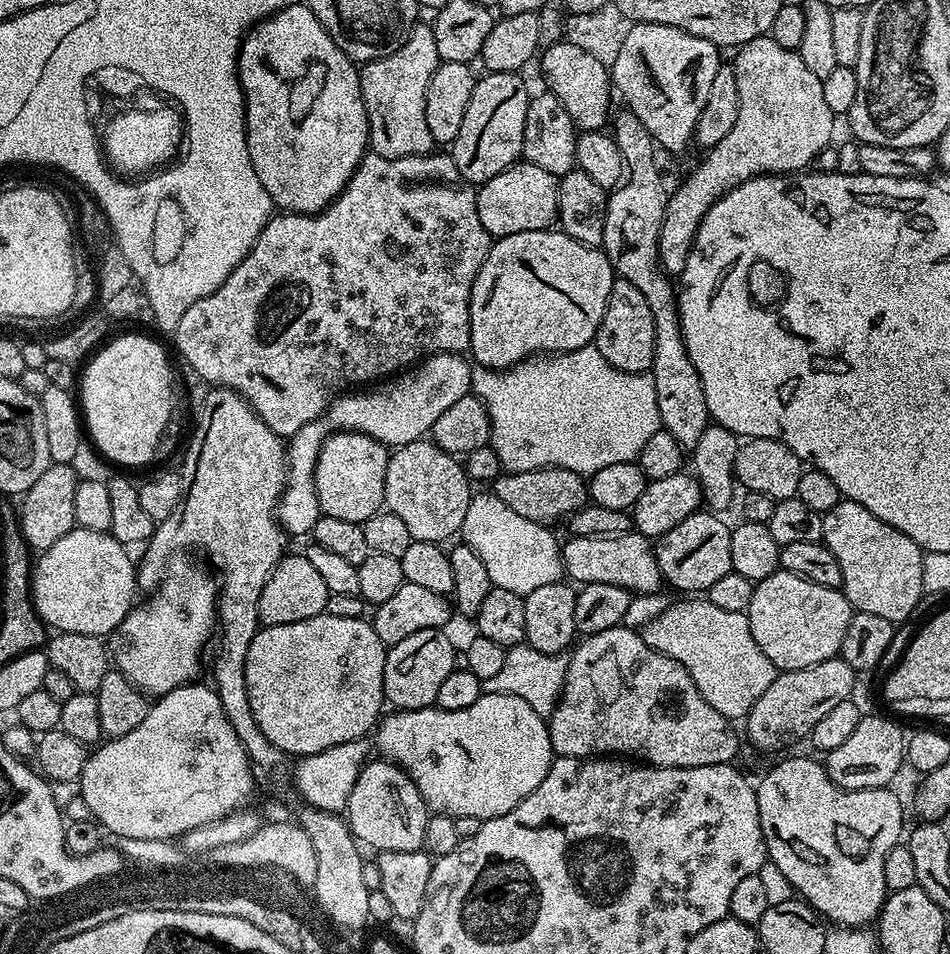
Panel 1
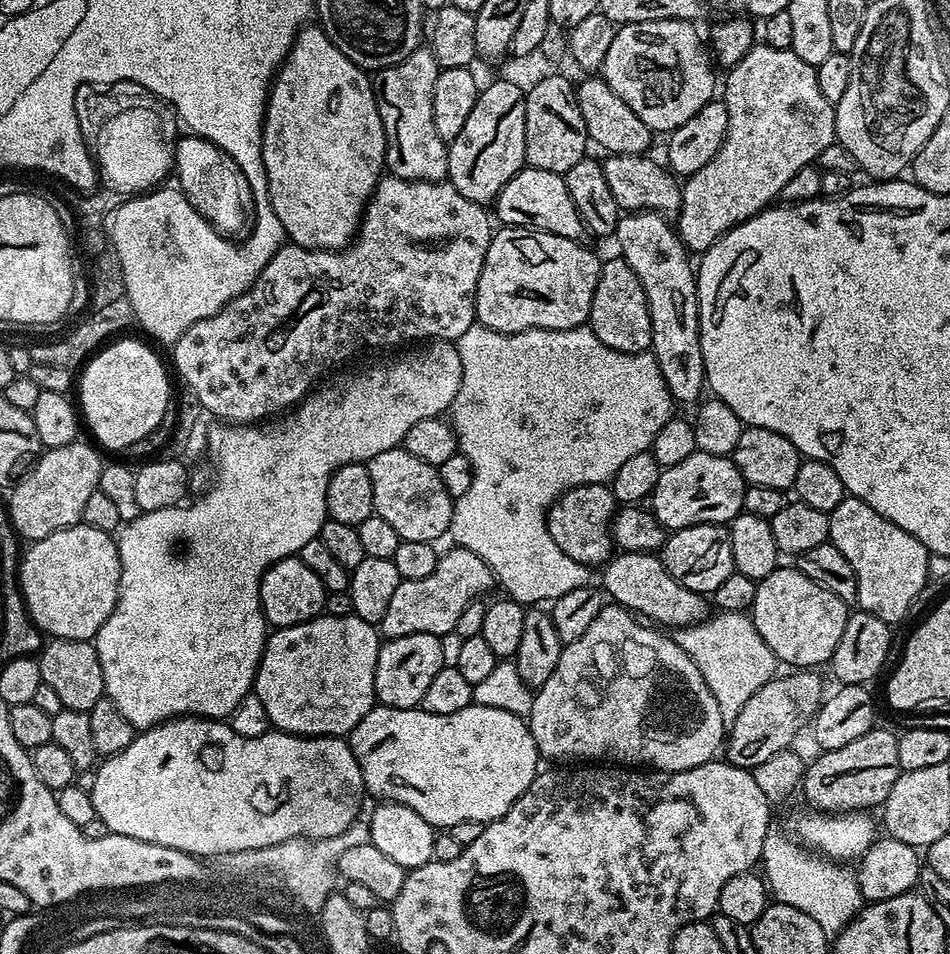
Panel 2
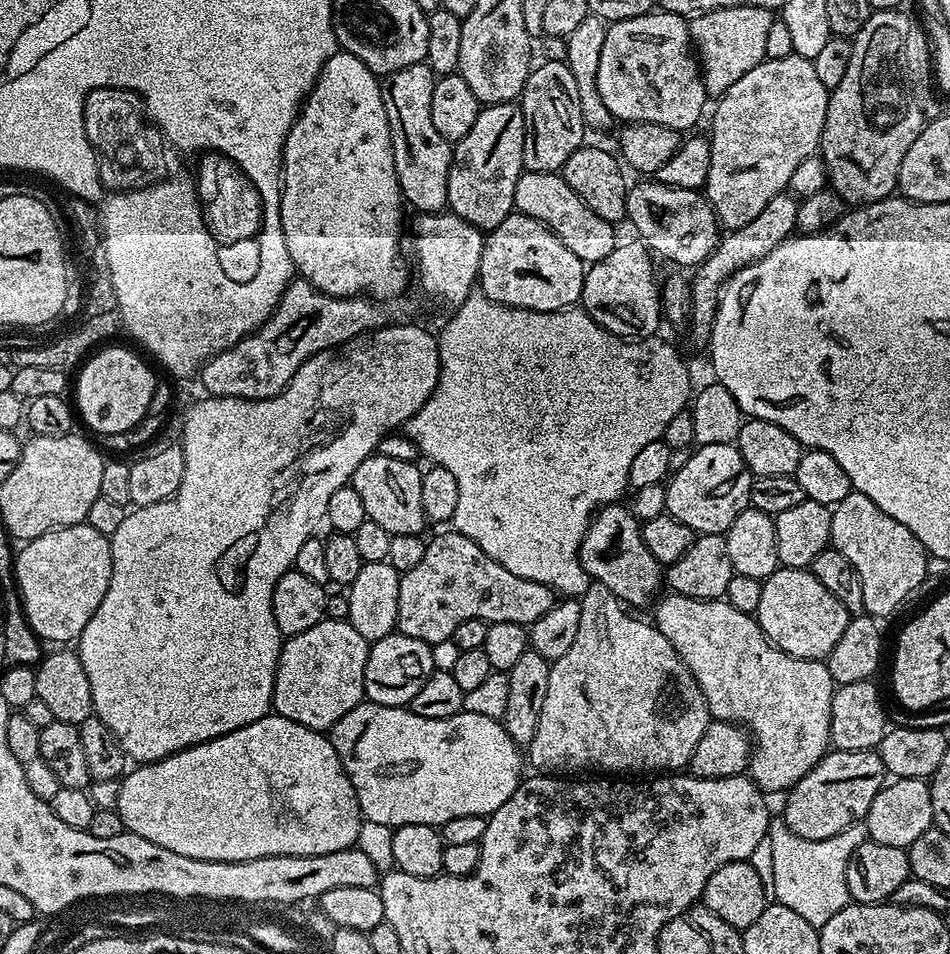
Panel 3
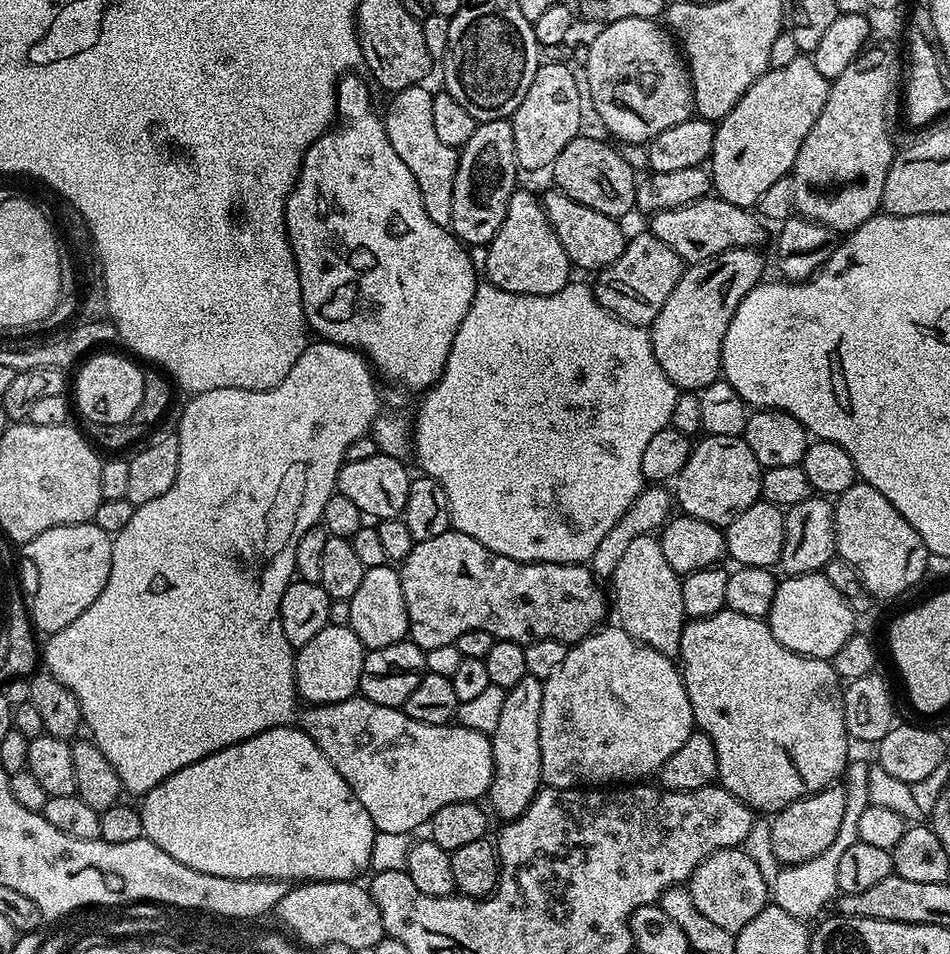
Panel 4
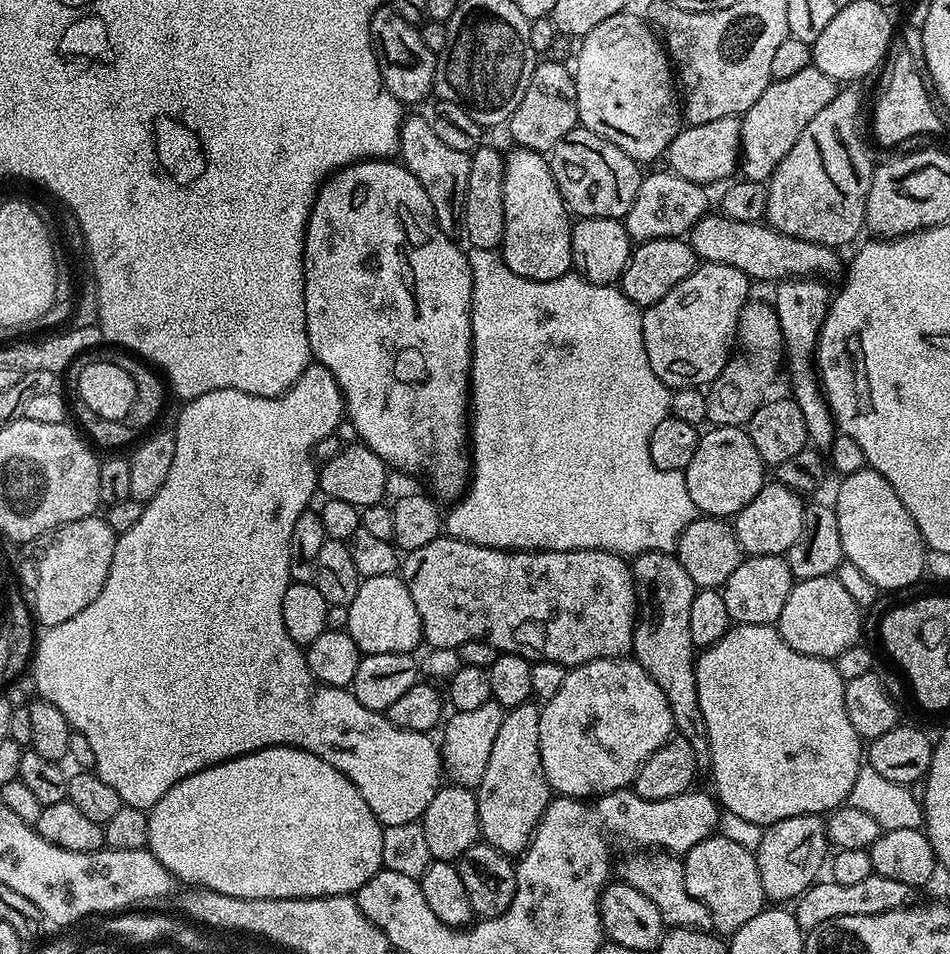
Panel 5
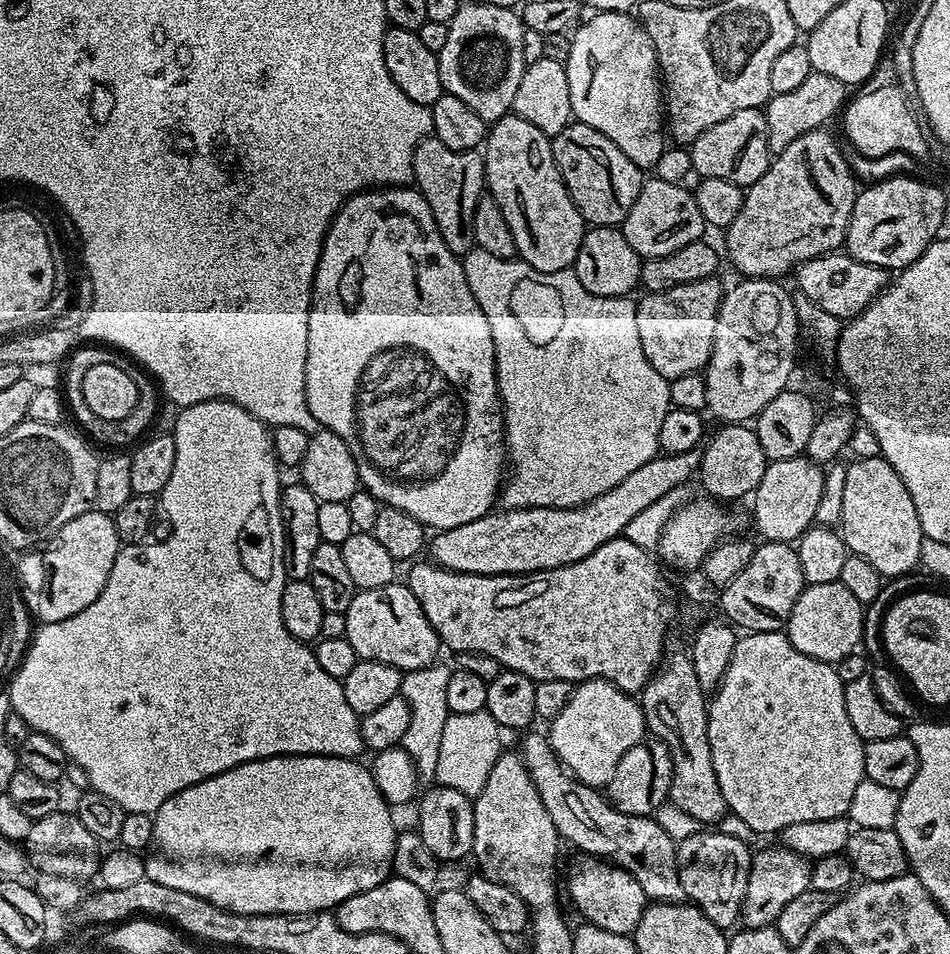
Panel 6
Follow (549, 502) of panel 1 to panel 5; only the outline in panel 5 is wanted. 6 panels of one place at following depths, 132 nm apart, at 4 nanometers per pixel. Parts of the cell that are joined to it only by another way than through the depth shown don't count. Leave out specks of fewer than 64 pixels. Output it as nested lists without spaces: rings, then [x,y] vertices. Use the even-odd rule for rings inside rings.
[[[644,552],[631,561],[632,577],[636,583],[636,599],[638,601],[638,615],[636,629],[632,635],[631,655],[641,666],[662,686],[662,694],[670,702],[670,714],[676,723],[675,731],[690,742],[690,746],[697,757],[708,756],[708,727],[702,718],[702,710],[698,706],[698,686],[696,685],[696,657],[697,649],[692,643],[690,634],[690,606],[698,591],[696,583],[682,570],[682,562],[676,560],[671,552]]]

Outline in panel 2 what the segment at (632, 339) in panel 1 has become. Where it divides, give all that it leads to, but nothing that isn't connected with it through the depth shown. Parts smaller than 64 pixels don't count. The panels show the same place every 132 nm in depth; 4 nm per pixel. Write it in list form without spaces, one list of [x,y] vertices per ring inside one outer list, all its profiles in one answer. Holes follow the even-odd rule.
[[[623,258],[616,260],[605,259],[600,265],[600,277],[598,286],[594,290],[594,302],[590,306],[588,324],[593,334],[606,346],[610,346],[619,352],[647,352],[652,347],[652,327],[650,326],[650,310],[648,309],[648,299],[642,290],[642,282],[634,270]]]

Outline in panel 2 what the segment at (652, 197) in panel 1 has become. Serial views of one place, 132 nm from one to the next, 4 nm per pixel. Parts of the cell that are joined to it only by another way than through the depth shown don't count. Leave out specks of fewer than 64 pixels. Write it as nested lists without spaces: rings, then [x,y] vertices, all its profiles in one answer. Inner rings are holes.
[[[629,212],[621,215],[620,221],[616,223],[615,240],[620,247],[619,255],[642,282],[652,327],[650,351],[662,370],[672,399],[677,405],[695,405],[701,399],[700,391],[705,391],[706,381],[700,345],[696,273],[693,261],[692,264],[688,261],[690,253],[680,241],[675,227],[658,212]]]

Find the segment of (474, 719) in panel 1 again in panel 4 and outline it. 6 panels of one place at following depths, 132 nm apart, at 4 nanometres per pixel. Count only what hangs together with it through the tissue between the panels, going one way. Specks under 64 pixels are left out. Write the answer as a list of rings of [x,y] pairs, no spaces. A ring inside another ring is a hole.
[[[359,694],[351,696],[349,700],[334,702],[333,704],[313,704],[303,710],[305,712],[301,714],[300,720],[298,720],[299,727],[303,728],[304,733],[315,742],[318,750],[322,750],[322,754],[326,754],[326,758],[330,758],[330,766],[334,766],[334,770],[338,770],[338,774],[342,774],[342,778],[346,778],[354,798],[358,798],[358,802],[362,802],[366,814],[370,814],[370,822],[374,822],[377,832],[385,832],[386,834],[407,832],[412,834],[415,833],[415,828],[420,828],[423,824],[425,827],[431,821],[432,816],[438,814],[438,810],[442,810],[442,806],[450,806],[450,802],[466,802],[467,800],[476,802],[487,797],[488,788],[492,785],[492,775],[494,774],[494,758],[492,757],[492,741],[483,732],[462,728],[455,722],[451,724],[414,722],[414,718],[410,718],[400,708],[375,704]]]

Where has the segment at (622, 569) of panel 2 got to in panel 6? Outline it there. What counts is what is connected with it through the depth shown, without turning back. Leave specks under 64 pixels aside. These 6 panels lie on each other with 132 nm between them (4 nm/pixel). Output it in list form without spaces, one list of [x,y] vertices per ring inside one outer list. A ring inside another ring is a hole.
[[[783,631],[750,632],[737,639],[734,654],[730,658],[730,666],[726,666],[726,674],[708,704],[708,737],[710,754],[714,758],[714,774],[718,778],[722,798],[728,804],[728,812],[742,818],[742,822],[746,822],[750,830],[754,830],[757,834],[764,834],[764,832],[780,834],[786,826],[794,826],[798,822],[818,822],[826,818],[847,817],[850,798],[854,798],[854,790],[858,790],[858,782],[862,782],[866,777],[864,774],[865,741],[860,739],[854,726],[850,726],[850,718],[846,714],[844,686],[833,665],[799,652],[788,641]]]

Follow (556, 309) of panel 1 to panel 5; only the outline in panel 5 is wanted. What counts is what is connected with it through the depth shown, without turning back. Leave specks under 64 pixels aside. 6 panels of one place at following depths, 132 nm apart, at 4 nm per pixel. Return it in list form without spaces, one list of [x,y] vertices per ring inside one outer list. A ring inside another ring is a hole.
[[[513,147],[504,157],[504,242],[506,266],[522,278],[556,280],[569,275],[572,262],[572,226],[568,207],[554,182],[549,157],[529,148]]]

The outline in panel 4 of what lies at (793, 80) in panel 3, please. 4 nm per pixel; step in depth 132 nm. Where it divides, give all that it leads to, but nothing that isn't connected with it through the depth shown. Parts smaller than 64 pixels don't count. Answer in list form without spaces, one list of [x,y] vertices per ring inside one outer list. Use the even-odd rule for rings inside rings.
[[[802,54],[781,68],[769,68],[764,75],[752,83],[750,90],[738,98],[734,110],[726,114],[716,124],[714,146],[710,157],[712,187],[715,195],[739,208],[755,209],[759,205],[762,194],[774,186],[774,182],[785,179],[791,173],[794,162],[798,158],[798,150],[802,150],[802,142],[806,142],[806,134],[810,134],[810,126],[818,122],[818,114],[822,114],[822,106],[826,106],[830,81],[818,74],[818,66],[814,66],[811,55]]]

